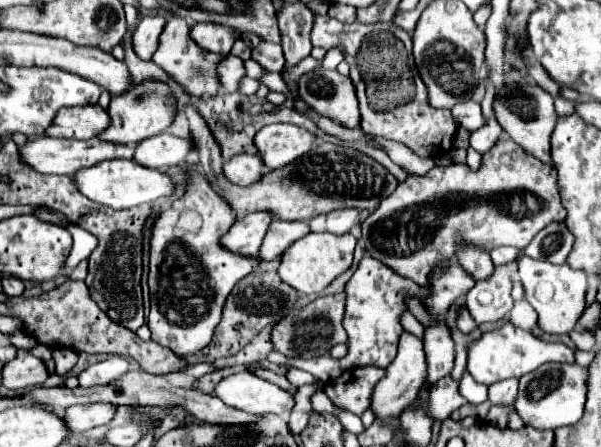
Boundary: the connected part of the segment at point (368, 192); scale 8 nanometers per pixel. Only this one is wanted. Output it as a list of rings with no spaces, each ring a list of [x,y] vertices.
[[[190,105],[186,107],[186,115],[190,121],[190,137],[198,153],[198,161],[204,171],[204,177],[234,209],[236,219],[242,219],[248,213],[256,213],[256,211],[268,211],[272,217],[282,221],[310,221],[310,217],[316,217],[320,213],[330,213],[334,209],[346,209],[346,207],[374,211],[378,207],[378,201],[394,193],[398,185],[396,179],[382,165],[378,165],[364,153],[356,151],[354,147],[322,143],[314,147],[310,153],[302,155],[300,159],[280,169],[270,169],[262,173],[260,181],[248,187],[240,187],[226,181],[226,177],[220,177],[220,173],[216,171],[222,167],[222,155],[204,119]]]

